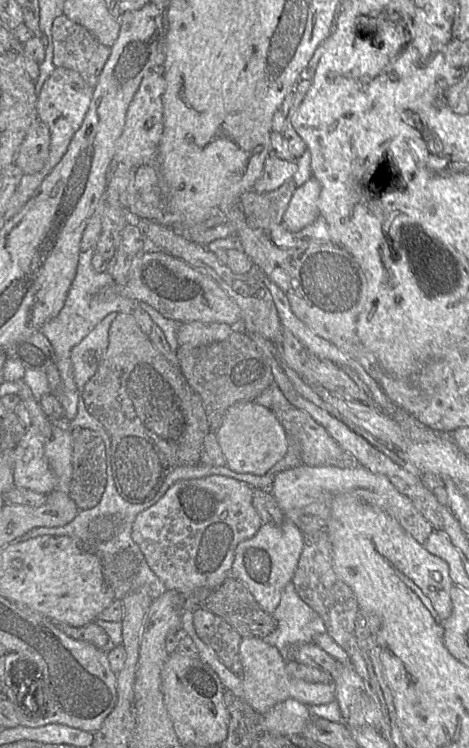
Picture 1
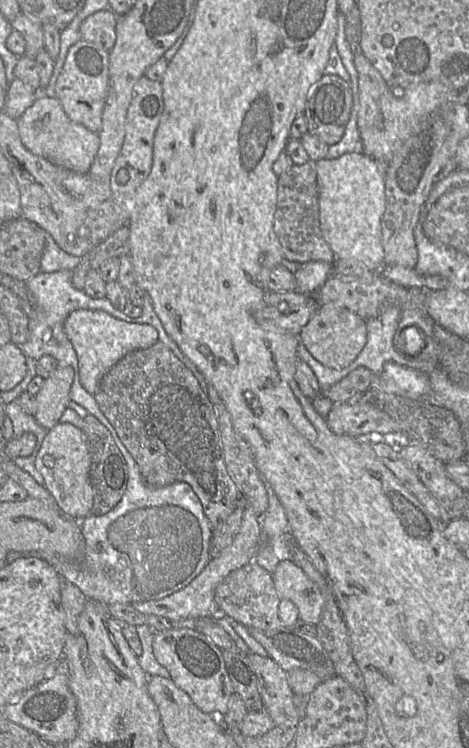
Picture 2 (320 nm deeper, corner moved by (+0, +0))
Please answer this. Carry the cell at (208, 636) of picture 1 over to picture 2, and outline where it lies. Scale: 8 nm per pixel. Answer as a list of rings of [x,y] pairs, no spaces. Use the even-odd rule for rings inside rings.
[[[250,653],[247,659],[257,678],[263,708],[275,725],[296,727],[300,720],[293,703],[294,694],[286,680],[286,672],[269,656]]]

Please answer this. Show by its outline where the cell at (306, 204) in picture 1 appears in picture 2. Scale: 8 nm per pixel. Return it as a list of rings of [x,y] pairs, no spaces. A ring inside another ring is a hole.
[[[351,152],[335,159],[316,161],[319,193],[319,220],[322,235],[336,259],[354,260],[371,270],[381,270],[384,263],[382,217],[386,208],[385,174],[380,165],[363,152]]]

